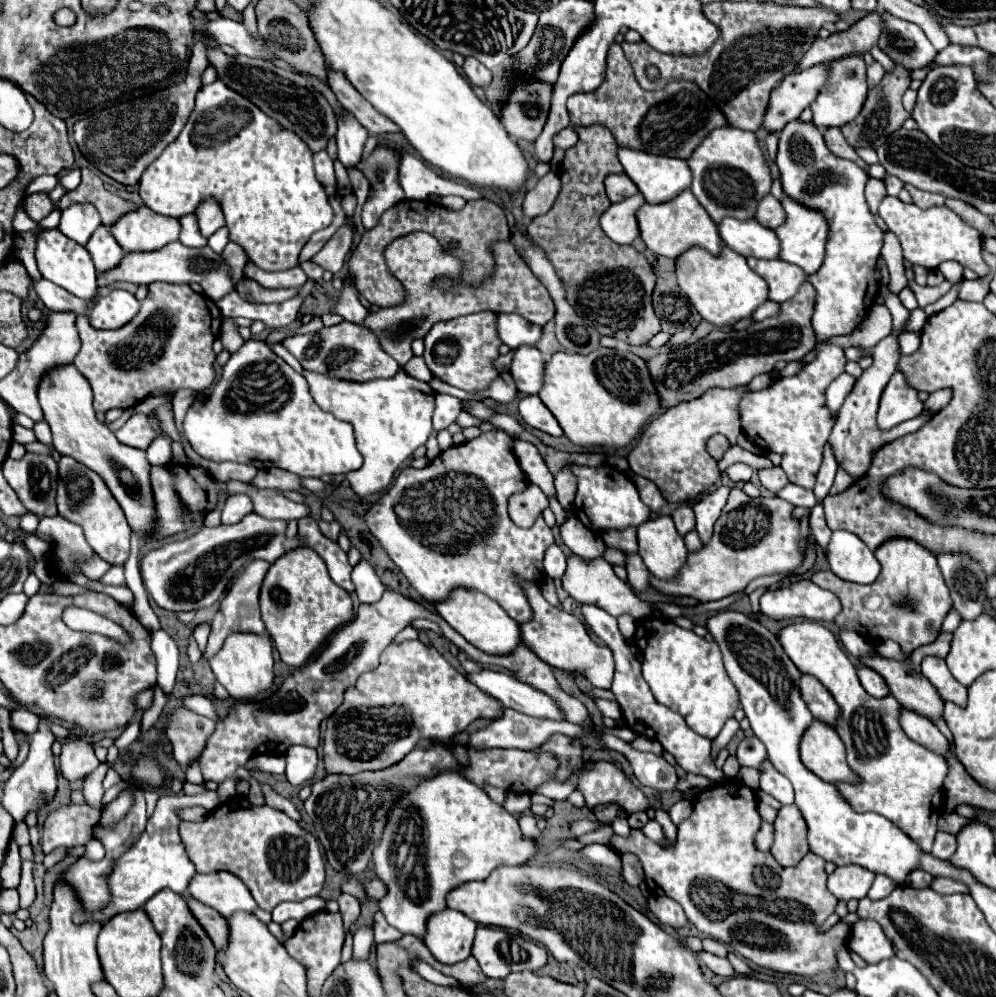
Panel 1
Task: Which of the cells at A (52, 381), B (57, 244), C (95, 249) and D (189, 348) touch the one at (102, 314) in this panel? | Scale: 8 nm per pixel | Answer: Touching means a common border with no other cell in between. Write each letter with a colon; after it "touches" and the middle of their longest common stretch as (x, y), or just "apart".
A: apart
B: touches (96, 300)
C: apart
D: touches (115, 328)

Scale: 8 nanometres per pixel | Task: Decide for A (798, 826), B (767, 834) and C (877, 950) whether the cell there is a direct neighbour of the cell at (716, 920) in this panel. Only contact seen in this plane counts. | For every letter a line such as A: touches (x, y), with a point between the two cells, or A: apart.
A: touches (784, 865)
B: touches (756, 843)
C: touches (849, 935)

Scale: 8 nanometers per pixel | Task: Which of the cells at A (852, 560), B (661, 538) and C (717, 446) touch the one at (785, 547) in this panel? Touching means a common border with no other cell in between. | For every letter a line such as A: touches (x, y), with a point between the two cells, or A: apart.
A: apart
B: touches (677, 574)
C: apart

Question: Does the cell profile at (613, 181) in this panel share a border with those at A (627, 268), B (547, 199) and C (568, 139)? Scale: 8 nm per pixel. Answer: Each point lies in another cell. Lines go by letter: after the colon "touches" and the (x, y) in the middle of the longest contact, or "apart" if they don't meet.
A: touches (604, 185)
B: apart
C: apart

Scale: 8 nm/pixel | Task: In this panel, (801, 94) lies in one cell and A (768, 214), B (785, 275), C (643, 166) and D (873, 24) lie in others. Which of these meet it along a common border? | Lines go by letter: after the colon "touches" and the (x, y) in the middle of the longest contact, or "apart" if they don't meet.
A: apart
B: touches (787, 123)
C: apart
D: touches (816, 63)

